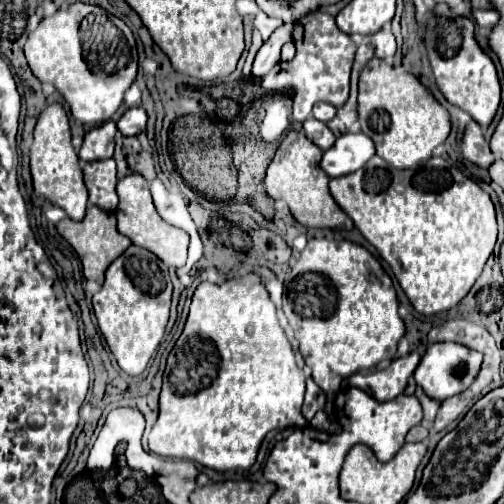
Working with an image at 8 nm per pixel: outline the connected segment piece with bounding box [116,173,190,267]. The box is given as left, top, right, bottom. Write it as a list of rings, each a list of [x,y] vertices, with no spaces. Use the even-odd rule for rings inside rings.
[[[132,173],[132,175],[118,181],[116,191],[118,191],[118,197],[120,197],[120,205],[118,205],[118,211],[116,211],[118,231],[122,235],[126,235],[134,245],[140,245],[140,247],[146,247],[148,251],[152,251],[166,265],[182,267],[186,263],[186,251],[188,251],[190,237],[182,229],[176,229],[176,227],[168,225],[156,213],[156,207],[154,207],[152,197],[150,197],[148,181],[140,173]]]

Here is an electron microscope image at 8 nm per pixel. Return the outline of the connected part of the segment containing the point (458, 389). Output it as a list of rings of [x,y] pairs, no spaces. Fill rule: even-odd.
[[[448,341],[432,343],[428,347],[426,355],[422,357],[420,365],[416,367],[414,379],[424,389],[424,393],[428,393],[428,397],[436,397],[436,401],[444,401],[444,399],[460,395],[464,389],[468,389],[474,383],[474,379],[478,377],[480,365],[482,365],[482,355],[478,351],[472,351],[460,343],[448,343]],[[460,363],[466,363],[466,373],[462,377],[456,377],[454,369]]]

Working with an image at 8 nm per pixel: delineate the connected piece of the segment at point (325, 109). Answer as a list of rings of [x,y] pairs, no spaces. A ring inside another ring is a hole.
[[[316,103],[314,109],[312,109],[312,115],[314,115],[318,121],[328,123],[328,121],[336,115],[336,107],[332,107],[332,105],[328,105],[328,103]]]

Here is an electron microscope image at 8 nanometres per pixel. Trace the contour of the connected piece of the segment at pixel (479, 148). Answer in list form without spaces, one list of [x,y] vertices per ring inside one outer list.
[[[470,121],[466,123],[464,127],[464,135],[462,135],[462,141],[460,141],[460,151],[464,155],[464,159],[476,163],[478,167],[488,167],[492,161],[494,161],[494,155],[484,139],[484,133],[482,133],[482,127],[476,123],[476,121]]]

